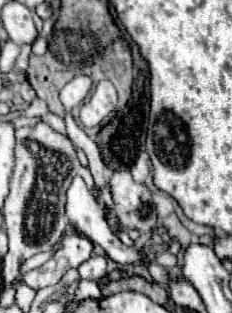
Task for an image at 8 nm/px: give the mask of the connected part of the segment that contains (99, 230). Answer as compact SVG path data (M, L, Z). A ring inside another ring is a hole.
M74 177L66 191L66 215L68 215L70 223L76 227L76 231L80 231L82 235L86 235L94 243L98 243L112 261L148 265L148 259L140 251L126 247L112 233L110 225L104 219L102 207L96 203L92 193L86 189L82 177Z

